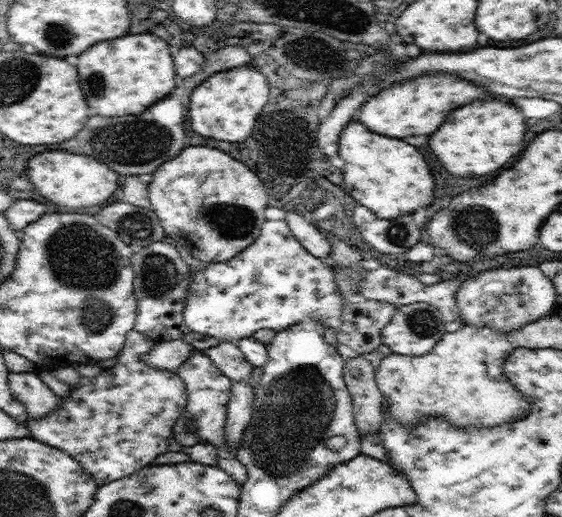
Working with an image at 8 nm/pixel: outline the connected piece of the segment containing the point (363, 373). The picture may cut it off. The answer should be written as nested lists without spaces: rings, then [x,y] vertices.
[[[361,355],[346,362],[344,380],[352,399],[352,410],[360,435],[379,433],[383,423],[384,395],[376,384],[376,371]]]

